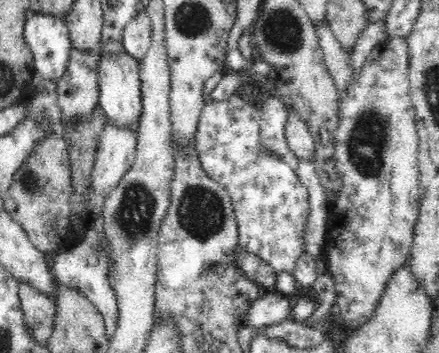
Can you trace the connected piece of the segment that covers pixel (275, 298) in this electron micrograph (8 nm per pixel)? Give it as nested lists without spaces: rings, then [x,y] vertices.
[[[263,292],[247,311],[246,324],[254,328],[265,328],[294,318],[288,297],[280,293]]]

